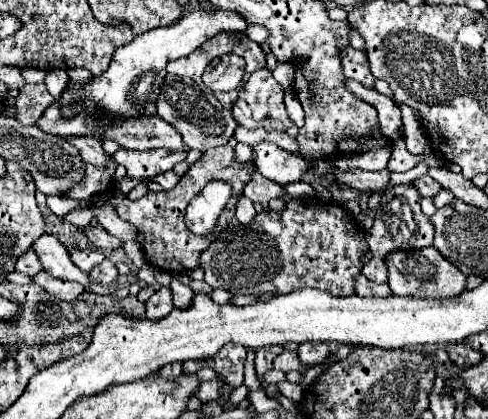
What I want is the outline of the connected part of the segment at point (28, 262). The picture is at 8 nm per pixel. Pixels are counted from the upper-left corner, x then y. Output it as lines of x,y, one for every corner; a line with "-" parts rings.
26,251
20,255
20,259
16,261
16,271
24,273
24,275
32,275
34,271
42,271
42,265
36,261
32,251

